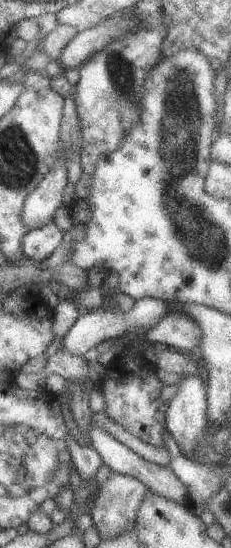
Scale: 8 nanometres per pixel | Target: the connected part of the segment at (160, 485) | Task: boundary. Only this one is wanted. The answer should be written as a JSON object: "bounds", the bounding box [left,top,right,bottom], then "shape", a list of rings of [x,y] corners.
{"bounds":[89,422,189,505],"shape":[[[90,422],[89,426],[89,439],[90,446],[96,450],[103,464],[111,471],[137,478],[150,492],[173,500],[179,505],[188,505],[189,498],[186,488],[180,483],[168,466],[161,467],[156,463],[151,463],[140,458],[140,456],[134,454],[134,452],[126,448],[121,442],[118,442],[112,435],[106,433],[105,430],[92,425],[92,422]]]}

